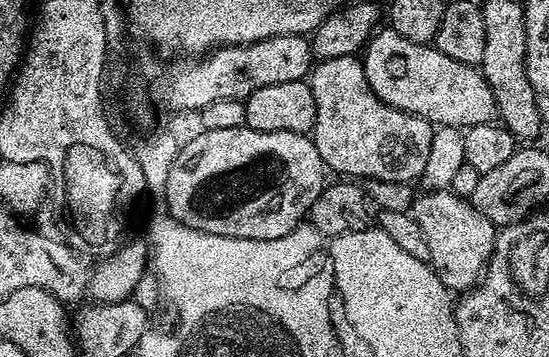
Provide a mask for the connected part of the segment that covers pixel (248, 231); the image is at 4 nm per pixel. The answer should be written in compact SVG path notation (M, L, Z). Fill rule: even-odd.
M247 127L225 130L201 130L198 136L193 136L189 141L182 143L177 149L177 157L173 159L171 174L167 174L164 207L169 215L174 216L183 226L191 226L191 230L199 230L207 234L219 234L227 238L251 238L252 240L270 240L271 238L283 238L283 234L291 234L308 217L315 198L325 189L327 183L327 169L323 158L319 158L319 150L315 150L312 139L303 132L264 132L263 130L251 130Z

